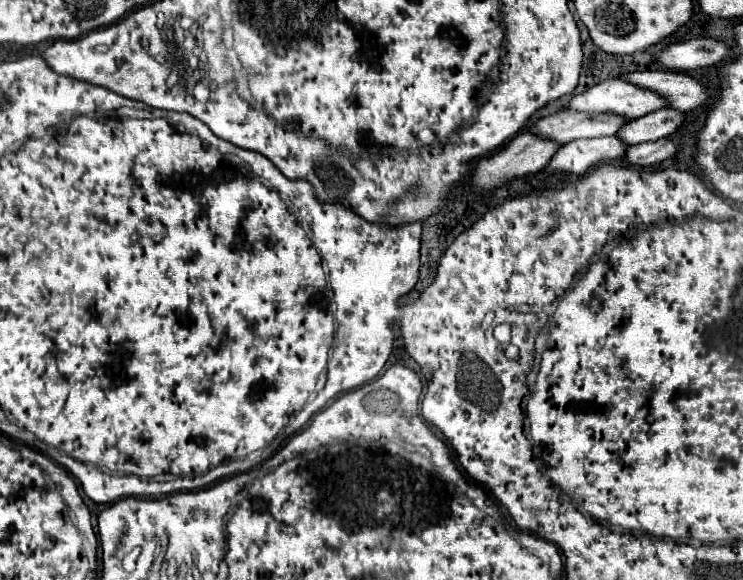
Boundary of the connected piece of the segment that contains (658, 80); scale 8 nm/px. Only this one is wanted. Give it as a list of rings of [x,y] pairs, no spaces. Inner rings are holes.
[[[644,70],[644,72],[626,74],[622,78],[636,86],[660,92],[664,98],[670,100],[672,108],[678,108],[682,112],[696,110],[708,100],[706,86],[700,80],[696,80],[684,72]]]

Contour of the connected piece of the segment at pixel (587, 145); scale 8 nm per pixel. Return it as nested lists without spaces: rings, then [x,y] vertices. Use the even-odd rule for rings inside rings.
[[[618,136],[606,138],[590,138],[590,140],[572,140],[564,144],[558,154],[550,160],[546,172],[560,172],[560,174],[584,174],[590,166],[606,160],[620,160],[624,158],[628,144]]]

